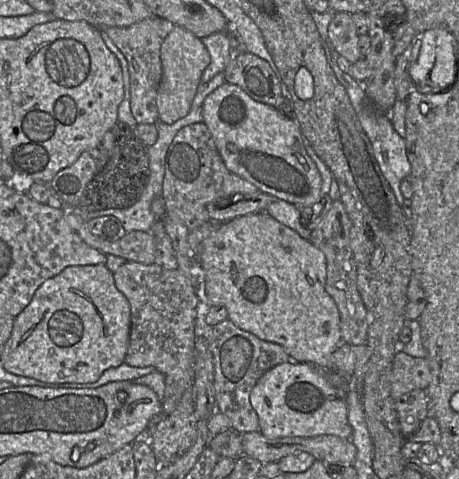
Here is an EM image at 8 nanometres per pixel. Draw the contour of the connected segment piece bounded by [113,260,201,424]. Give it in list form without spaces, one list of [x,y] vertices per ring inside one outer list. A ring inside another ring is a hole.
[[[127,260],[113,274],[116,287],[125,295],[131,308],[130,340],[124,363],[132,367],[153,367],[165,376],[162,414],[154,421],[155,424],[170,415],[183,394],[194,385],[195,340],[198,320],[201,321],[201,290],[180,269],[165,269],[155,263],[143,264]]]

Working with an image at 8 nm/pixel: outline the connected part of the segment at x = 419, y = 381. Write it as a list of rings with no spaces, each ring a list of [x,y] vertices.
[[[403,351],[395,354],[391,381],[394,401],[413,390],[426,390],[430,382],[431,370],[427,358],[413,357]]]

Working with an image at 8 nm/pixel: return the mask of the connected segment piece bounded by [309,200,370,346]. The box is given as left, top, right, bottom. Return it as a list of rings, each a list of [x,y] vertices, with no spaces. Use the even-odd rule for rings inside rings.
[[[341,200],[332,202],[326,217],[311,232],[310,241],[319,248],[327,259],[326,291],[337,305],[340,314],[342,342],[349,345],[364,345],[367,341],[370,314],[364,305],[357,287],[357,267],[350,244],[351,220]]]

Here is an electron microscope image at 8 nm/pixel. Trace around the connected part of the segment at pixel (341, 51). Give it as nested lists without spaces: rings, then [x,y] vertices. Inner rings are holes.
[[[334,12],[328,26],[328,37],[338,54],[351,64],[362,58],[359,50],[359,35],[351,14]]]

